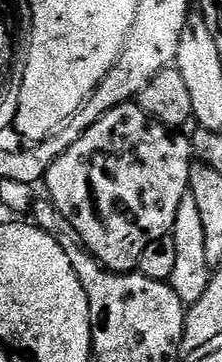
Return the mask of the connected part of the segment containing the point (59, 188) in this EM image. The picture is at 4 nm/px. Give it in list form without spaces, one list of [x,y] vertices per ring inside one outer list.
[[[124,101],[109,107],[105,114],[94,120],[89,126],[86,126],[80,132],[80,135],[72,140],[69,149],[63,151],[63,154],[47,168],[45,184],[47,183],[47,191],[51,194],[51,199],[55,202],[56,209],[71,222],[71,227],[79,234],[80,241],[103,262],[100,264],[108,271],[131,273],[138,268],[139,262],[145,252],[148,251],[150,244],[164,240],[174,230],[177,209],[180,208],[180,203],[185,195],[188,194],[190,188],[190,177],[193,170],[191,159],[193,160],[193,148],[188,136],[183,137],[181,133],[172,131],[166,125],[162,125],[161,122],[152,119],[150,115],[145,114],[139,107],[138,102]]]

